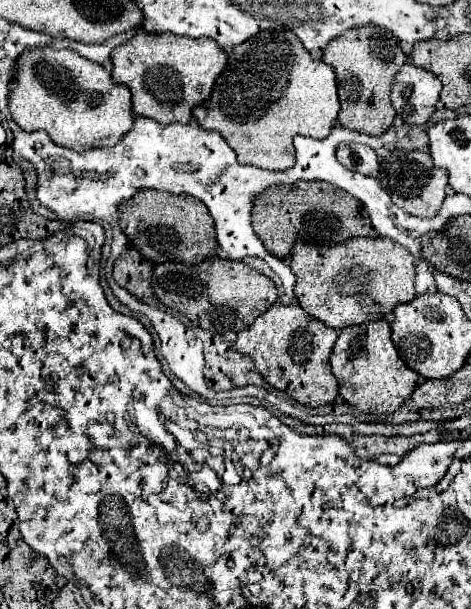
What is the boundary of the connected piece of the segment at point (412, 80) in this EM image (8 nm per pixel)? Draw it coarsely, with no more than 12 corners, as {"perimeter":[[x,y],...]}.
{"perimeter":[[405,63],[395,77],[391,101],[425,97],[435,109],[441,81]]}

